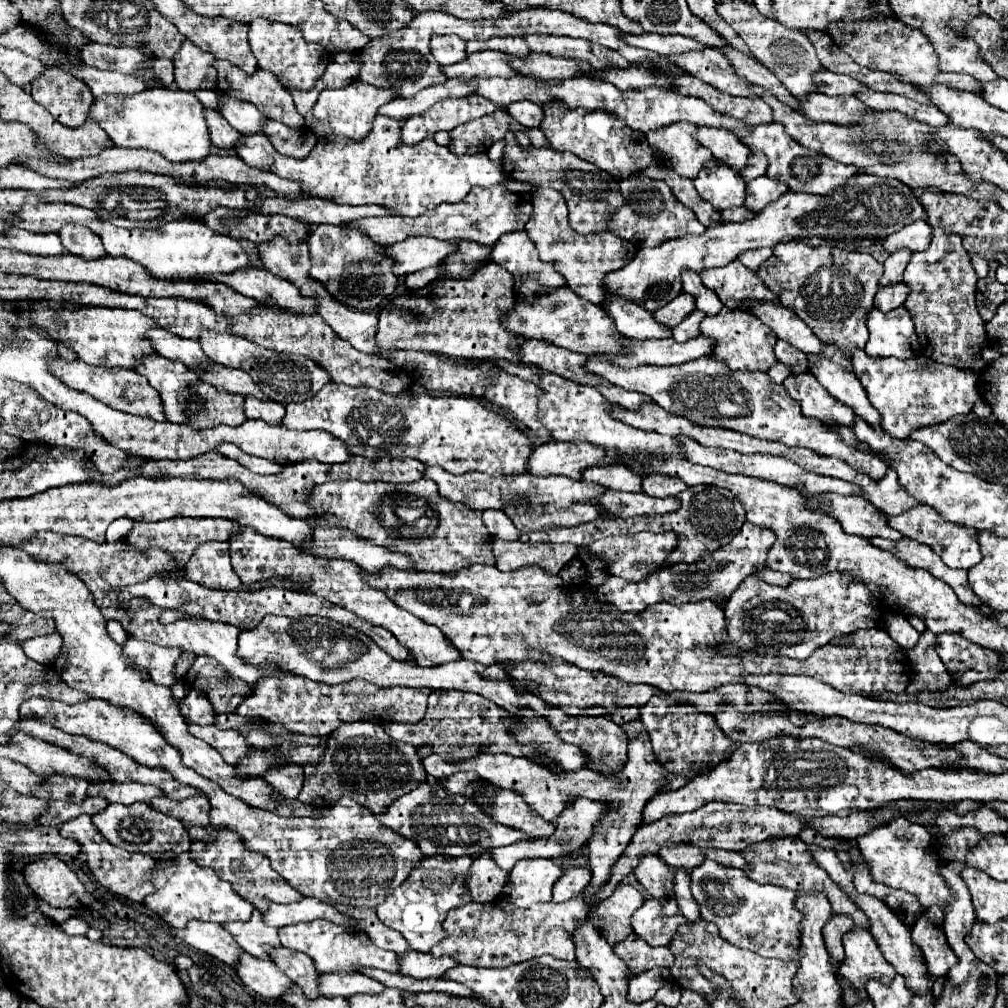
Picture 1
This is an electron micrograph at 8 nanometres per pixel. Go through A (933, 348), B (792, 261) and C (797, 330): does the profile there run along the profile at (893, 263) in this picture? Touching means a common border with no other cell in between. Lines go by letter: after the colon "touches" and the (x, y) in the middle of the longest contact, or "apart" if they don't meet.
A: touches (906, 267)
B: touches (880, 275)
C: apart

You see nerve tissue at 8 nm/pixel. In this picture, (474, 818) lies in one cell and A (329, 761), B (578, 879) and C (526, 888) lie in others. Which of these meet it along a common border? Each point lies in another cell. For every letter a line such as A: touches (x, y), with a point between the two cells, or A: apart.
A: touches (400, 795)
B: apart
C: apart

